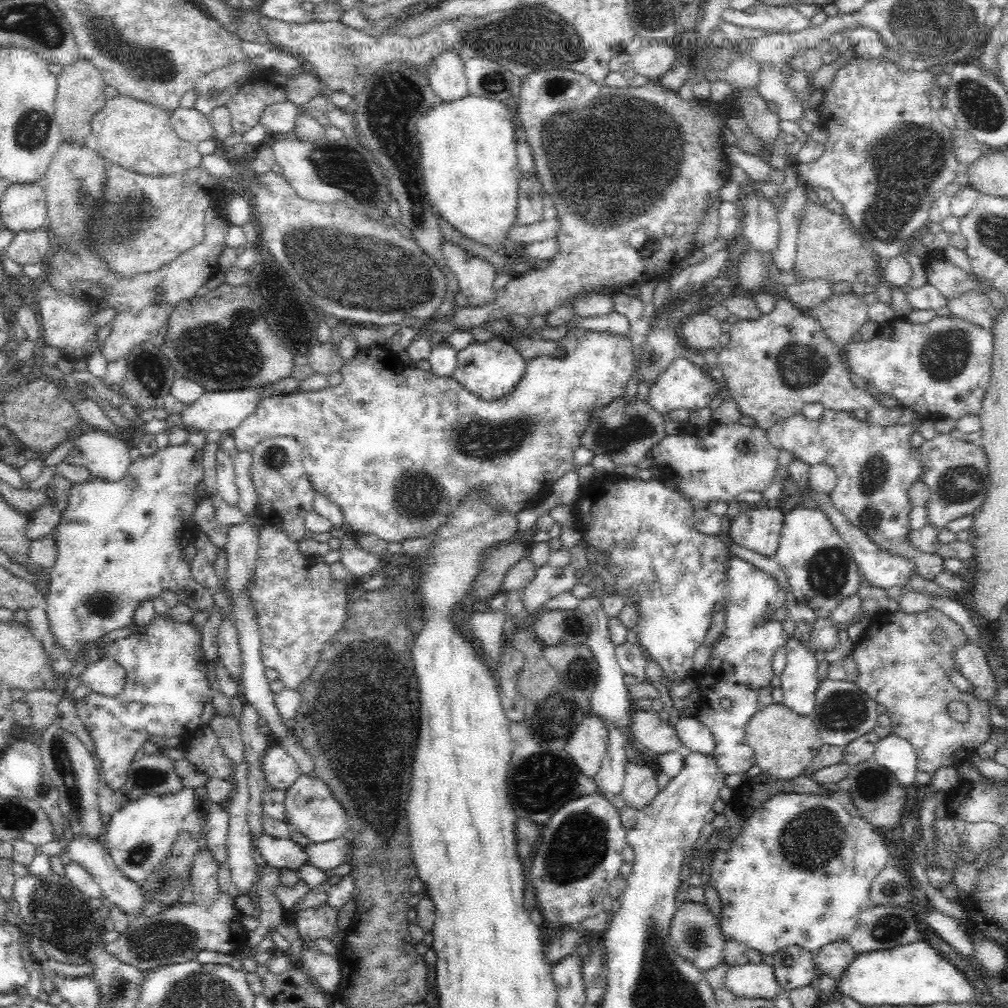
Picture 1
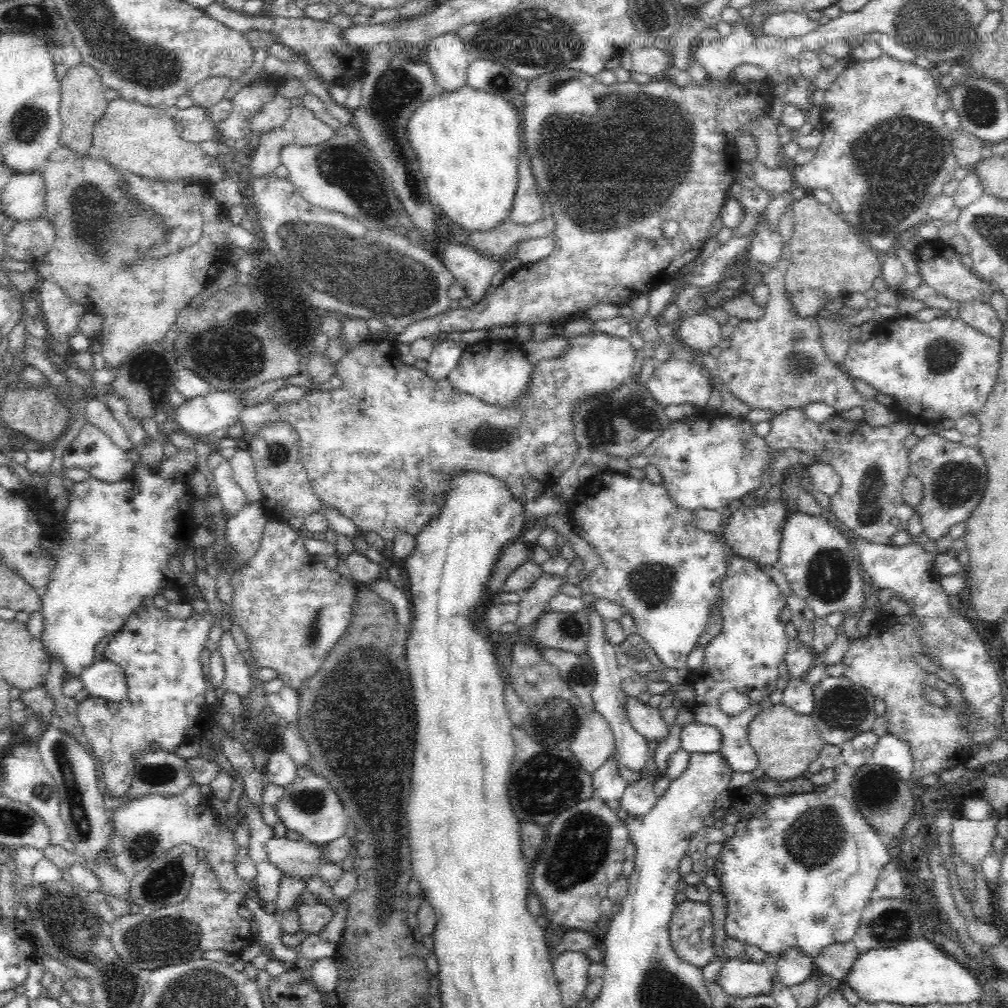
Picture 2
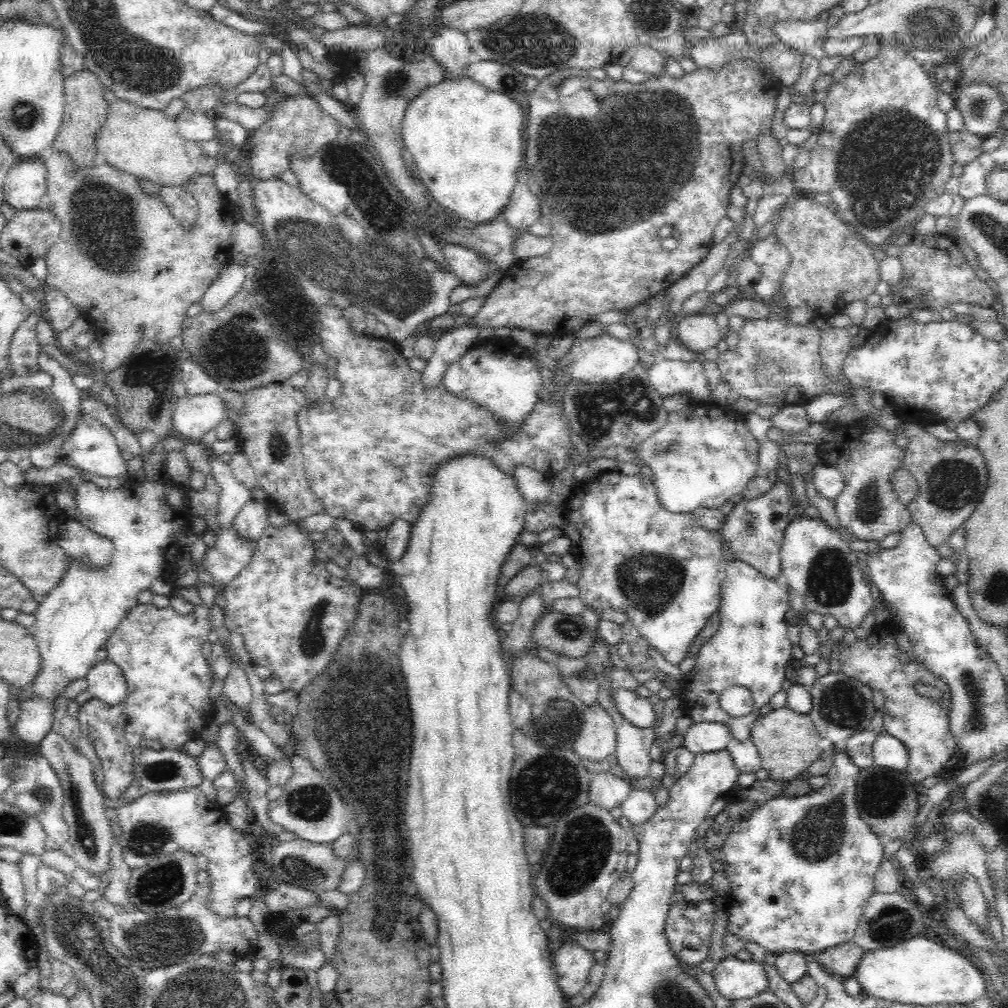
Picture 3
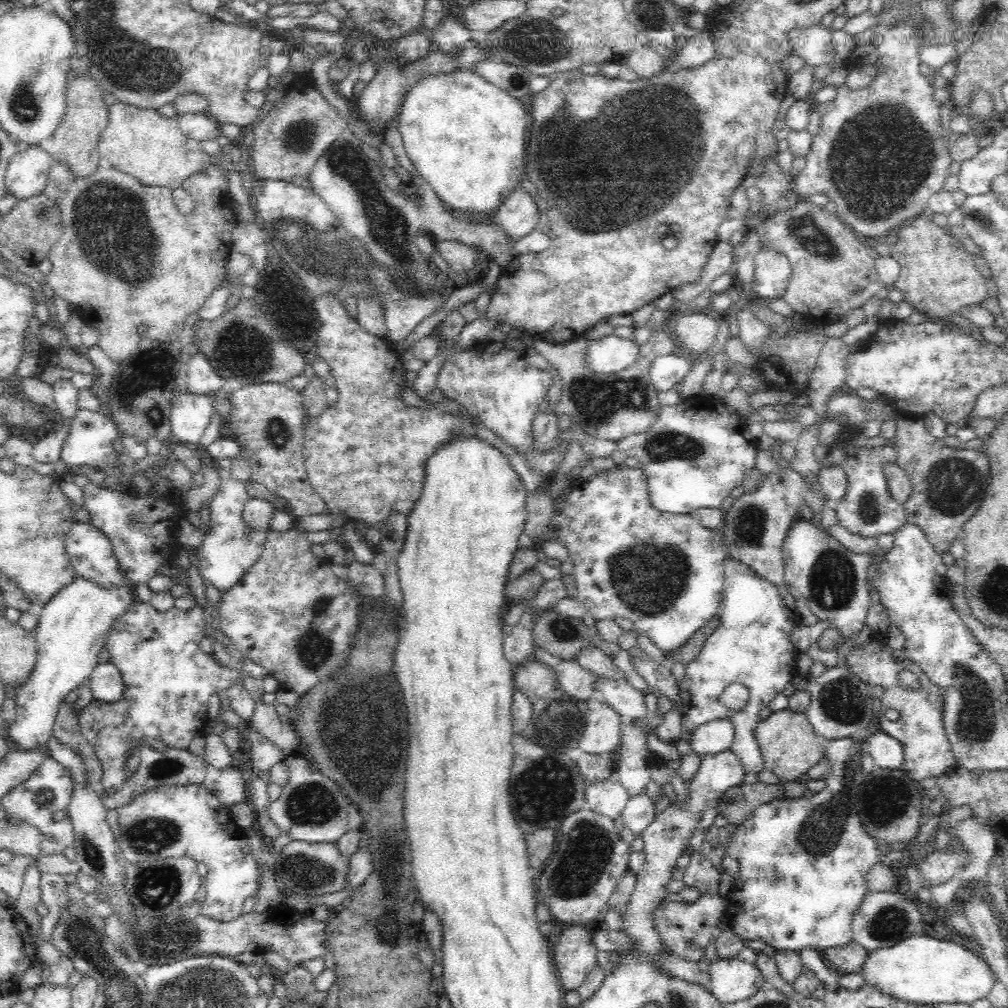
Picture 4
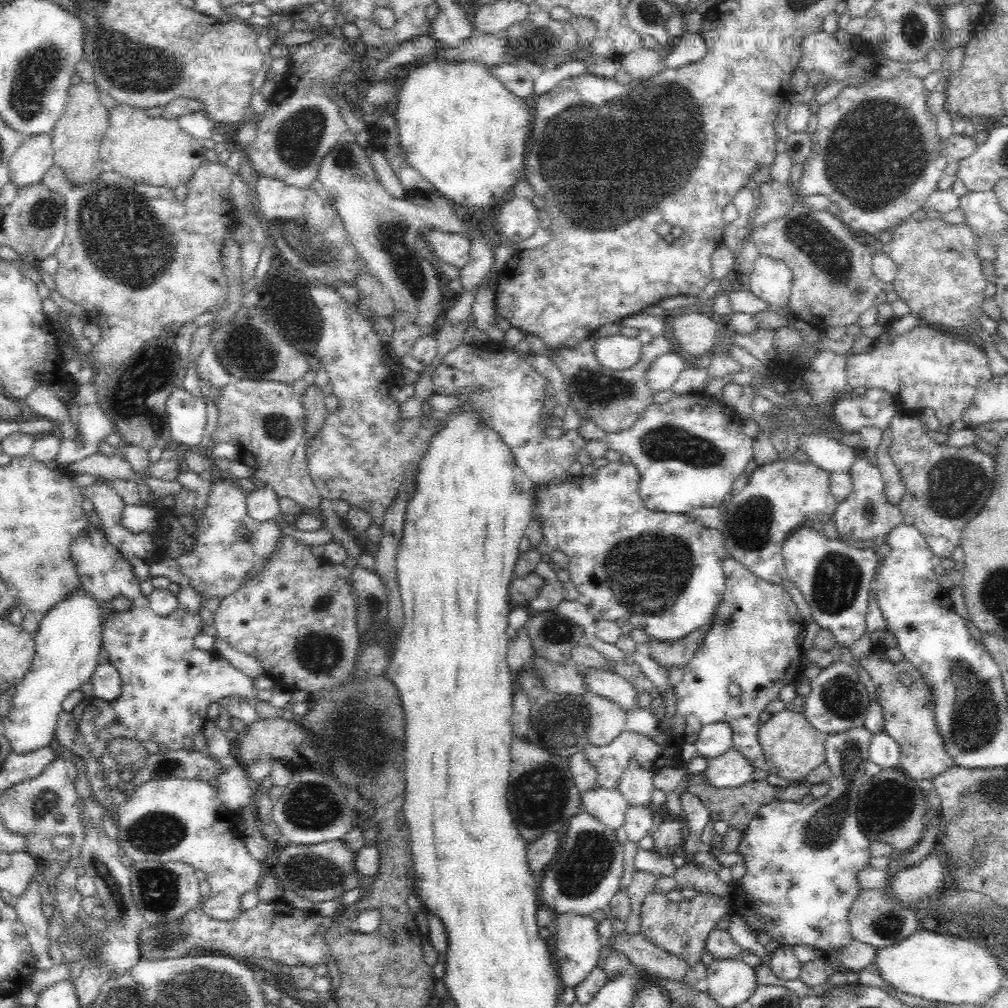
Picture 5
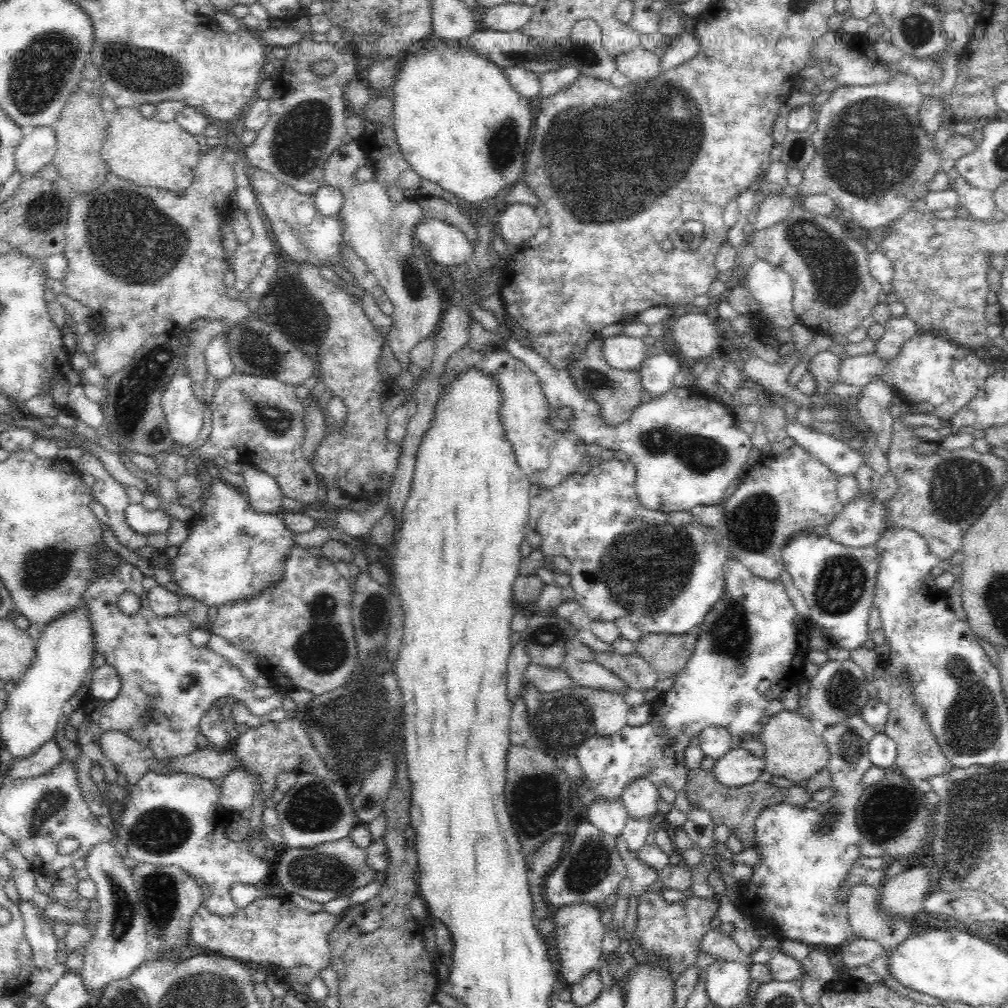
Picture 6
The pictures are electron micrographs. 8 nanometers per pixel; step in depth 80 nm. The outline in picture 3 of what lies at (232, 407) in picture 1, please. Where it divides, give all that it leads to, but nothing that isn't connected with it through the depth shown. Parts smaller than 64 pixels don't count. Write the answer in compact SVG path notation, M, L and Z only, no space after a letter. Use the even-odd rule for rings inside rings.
M219 392L202 396L186 394L174 399L171 419L174 436L196 443L226 419L226 409Z

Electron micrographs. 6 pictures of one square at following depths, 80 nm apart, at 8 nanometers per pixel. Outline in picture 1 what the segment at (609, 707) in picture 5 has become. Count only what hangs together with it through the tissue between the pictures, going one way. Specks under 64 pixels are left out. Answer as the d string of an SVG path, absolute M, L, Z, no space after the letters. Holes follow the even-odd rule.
M586 714L570 736L565 751L582 774L593 778L600 770L608 750L608 728L598 715Z

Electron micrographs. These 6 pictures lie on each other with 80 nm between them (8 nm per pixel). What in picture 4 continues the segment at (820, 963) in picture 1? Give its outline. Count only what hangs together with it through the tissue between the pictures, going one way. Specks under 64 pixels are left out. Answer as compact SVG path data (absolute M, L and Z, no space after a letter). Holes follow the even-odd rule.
M853 940L838 948L827 948L821 953L824 962L835 972L850 974L862 972L862 967L871 951Z

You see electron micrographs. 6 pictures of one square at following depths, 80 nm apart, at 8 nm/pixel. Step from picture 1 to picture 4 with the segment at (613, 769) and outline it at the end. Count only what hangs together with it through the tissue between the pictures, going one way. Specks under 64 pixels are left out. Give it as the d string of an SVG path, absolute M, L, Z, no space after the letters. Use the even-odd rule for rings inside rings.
M611 778L610 781L603 780L586 785L584 798L584 807L614 822L621 818L629 799L622 785L616 779Z

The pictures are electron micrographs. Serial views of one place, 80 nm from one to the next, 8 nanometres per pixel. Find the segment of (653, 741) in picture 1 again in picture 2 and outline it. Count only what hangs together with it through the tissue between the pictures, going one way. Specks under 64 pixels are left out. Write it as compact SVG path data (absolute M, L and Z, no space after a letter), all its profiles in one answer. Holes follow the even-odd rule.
M624 694L624 709L631 726L648 741L660 743L668 735L670 728L667 728L653 701L641 702L638 696Z

